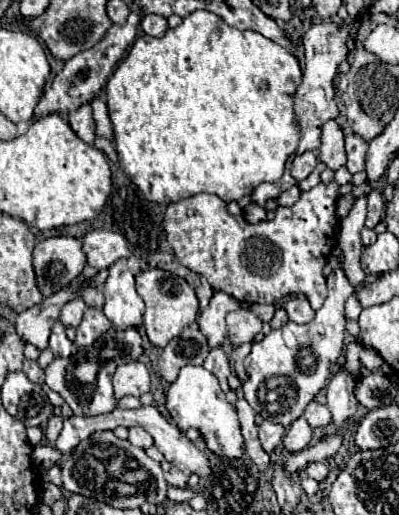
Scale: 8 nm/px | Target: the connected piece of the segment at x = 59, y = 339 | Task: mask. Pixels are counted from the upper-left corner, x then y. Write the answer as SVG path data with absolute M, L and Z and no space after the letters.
M55 323L55 325L53 325L51 339L49 339L49 347L51 347L51 351L53 351L57 357L71 357L71 355L77 353L77 345L67 339L65 327L63 327L61 323Z

